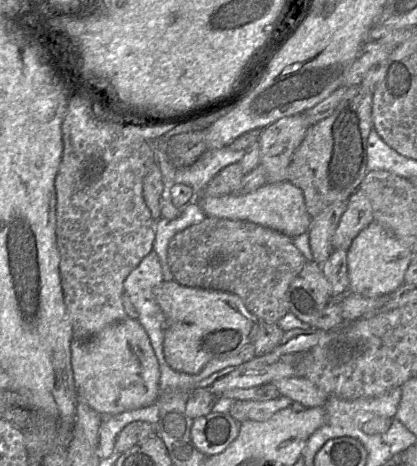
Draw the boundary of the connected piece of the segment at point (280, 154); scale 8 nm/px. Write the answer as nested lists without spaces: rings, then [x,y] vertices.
[[[301,114],[281,118],[264,128],[259,137],[260,164],[266,170],[267,183],[287,181],[287,168],[293,153],[310,125]]]

